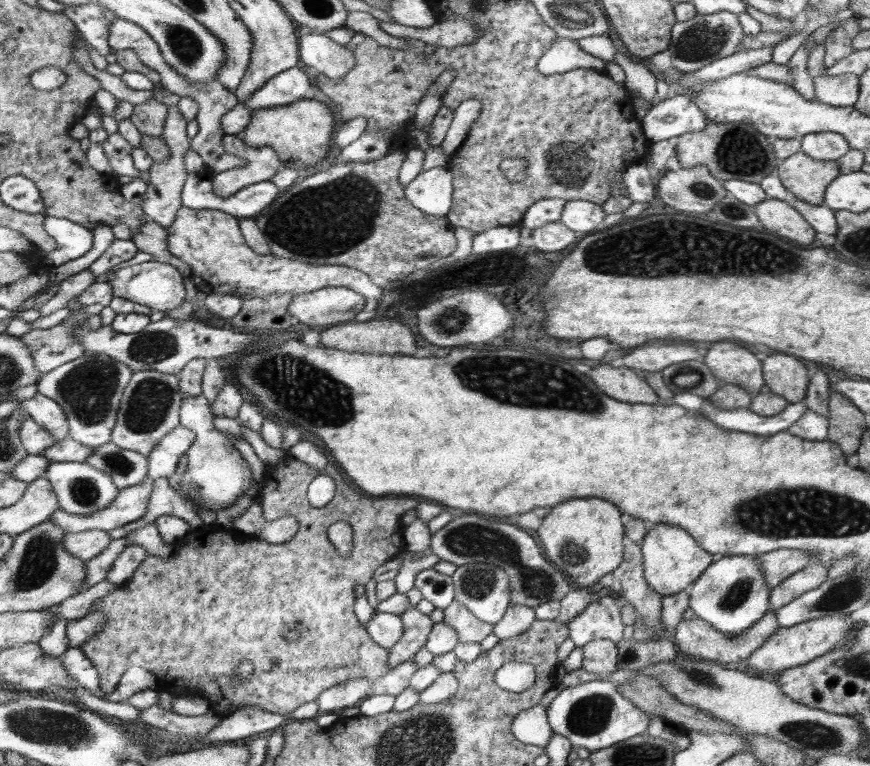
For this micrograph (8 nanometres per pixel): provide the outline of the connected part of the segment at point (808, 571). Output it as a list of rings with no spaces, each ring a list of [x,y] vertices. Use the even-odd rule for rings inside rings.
[[[812,561],[803,569],[785,578],[779,585],[770,589],[770,606],[772,610],[786,606],[790,601],[805,592],[818,588],[828,578],[828,568],[820,562]]]

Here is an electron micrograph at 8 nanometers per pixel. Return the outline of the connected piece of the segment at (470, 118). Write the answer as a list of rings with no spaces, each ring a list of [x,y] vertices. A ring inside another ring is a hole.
[[[464,100],[454,110],[450,128],[446,133],[444,142],[441,144],[444,156],[450,157],[458,150],[459,146],[462,146],[470,125],[480,115],[480,109],[482,109],[482,106],[480,106],[478,100]]]

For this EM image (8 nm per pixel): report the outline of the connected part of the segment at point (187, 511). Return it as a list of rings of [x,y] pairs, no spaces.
[[[168,477],[158,478],[154,481],[153,489],[148,501],[148,509],[144,517],[137,521],[130,522],[116,528],[109,532],[111,539],[118,539],[125,537],[126,534],[134,529],[138,529],[158,518],[158,516],[174,515],[191,524],[192,530],[202,531],[205,530],[201,515],[199,515],[194,508],[186,504],[185,500],[170,486]]]

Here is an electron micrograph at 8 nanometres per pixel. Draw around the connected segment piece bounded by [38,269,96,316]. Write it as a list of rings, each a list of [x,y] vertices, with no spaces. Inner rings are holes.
[[[89,269],[81,270],[77,274],[72,274],[61,281],[56,295],[46,302],[38,312],[40,316],[52,315],[56,310],[66,307],[66,304],[74,297],[82,295],[92,284],[96,283],[95,278]]]

